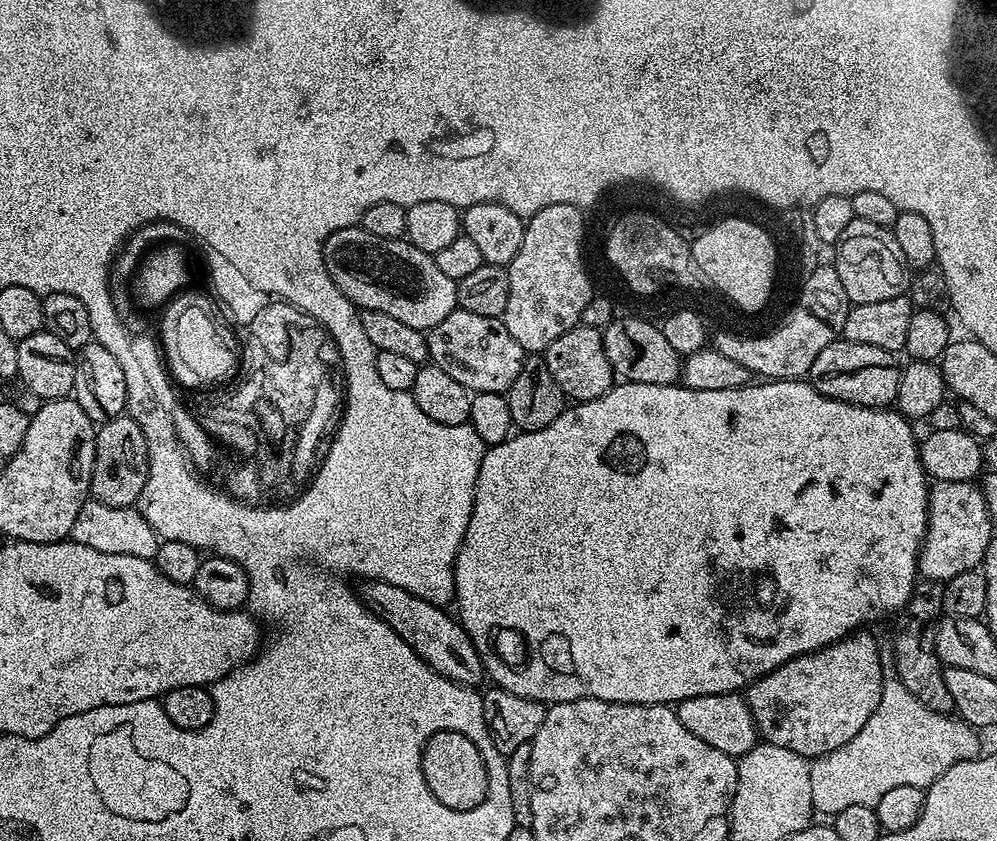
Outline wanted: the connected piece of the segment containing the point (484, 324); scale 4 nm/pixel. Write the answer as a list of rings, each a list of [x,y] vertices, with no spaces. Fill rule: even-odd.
[[[459,306],[438,326],[427,333],[428,360],[437,364],[454,382],[462,382],[469,392],[507,393],[508,387],[518,378],[518,370],[522,370],[526,359],[524,347],[506,330],[503,319],[482,314],[470,314],[470,310],[462,310]]]

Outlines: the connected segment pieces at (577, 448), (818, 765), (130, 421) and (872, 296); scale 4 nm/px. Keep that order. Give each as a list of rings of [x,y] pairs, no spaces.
[[[801,378],[801,379],[799,379],[799,380],[769,380],[769,381],[767,381],[767,382],[753,382],[753,383],[751,383],[751,384],[747,384],[747,385],[746,385],[746,386],[742,386],[742,387],[741,387],[741,388],[735,388],[735,389],[734,389],[734,390],[690,390],[690,389],[689,389],[689,388],[685,388],[685,387],[683,387],[683,386],[681,386],[681,385],[680,385],[680,384],[679,384],[679,383],[674,383],[674,384],[629,384],[629,383],[627,383],[627,382],[620,382],[620,383],[617,383],[617,384],[616,384],[616,385],[615,385],[615,386],[613,386],[613,388],[612,388],[612,389],[610,389],[610,390],[609,390],[609,391],[608,391],[608,392],[607,392],[607,393],[606,393],[606,394],[602,394],[602,395],[601,395],[601,396],[599,396],[599,397],[598,397],[598,398],[594,398],[594,399],[593,399],[593,400],[582,400],[582,401],[579,401],[579,402],[576,402],[576,403],[573,403],[573,404],[572,404],[572,405],[571,405],[571,406],[568,406],[568,407],[565,407],[565,410],[564,410],[564,412],[563,412],[563,413],[562,413],[562,414],[558,414],[558,418],[554,418],[554,422],[550,422],[550,426],[546,426],[546,427],[545,427],[545,428],[543,428],[543,429],[542,429],[542,430],[534,430],[534,431],[533,431],[533,432],[522,432],[522,431],[517,431],[517,432],[516,432],[516,433],[515,433],[515,434],[513,434],[513,435],[511,435],[511,436],[509,436],[509,437],[508,437],[508,439],[506,439],[506,440],[504,440],[504,441],[502,441],[502,442],[501,442],[501,444],[493,444],[493,445],[491,445],[491,447],[489,447],[489,448],[488,448],[488,449],[487,449],[487,451],[485,451],[485,453],[484,453],[484,457],[483,457],[483,458],[482,458],[482,466],[481,466],[481,467],[480,467],[480,469],[479,469],[479,470],[478,470],[478,478],[477,478],[477,479],[476,479],[476,485],[475,485],[475,486],[474,486],[474,506],[473,506],[473,507],[472,507],[472,513],[471,513],[471,514],[470,514],[470,526],[466,526],[466,534],[465,534],[465,535],[464,535],[464,537],[463,537],[463,538],[462,538],[462,542],[461,542],[461,543],[460,543],[460,549],[459,549],[459,550],[458,550],[458,554],[457,554],[457,555],[456,555],[456,565],[455,565],[455,566],[454,566],[454,582],[455,582],[455,583],[456,583],[456,598],[455,598],[455,601],[454,601],[454,608],[455,608],[455,611],[456,611],[456,612],[457,612],[457,613],[458,613],[458,619],[459,619],[459,622],[460,622],[460,625],[461,625],[461,626],[463,626],[463,627],[464,627],[464,629],[465,629],[465,630],[466,630],[466,634],[467,634],[467,635],[468,635],[468,637],[470,637],[470,638],[471,638],[471,639],[472,639],[472,641],[473,641],[473,642],[474,642],[474,646],[475,646],[475,647],[476,647],[476,649],[477,649],[477,650],[478,650],[478,654],[479,654],[479,655],[480,655],[480,657],[481,657],[481,658],[482,658],[482,662],[483,662],[483,663],[484,663],[484,670],[485,670],[485,673],[486,673],[486,676],[487,676],[487,679],[488,679],[488,680],[489,680],[489,681],[491,681],[491,680],[492,680],[492,681],[491,681],[491,683],[492,683],[492,684],[493,684],[493,685],[495,685],[495,687],[498,687],[498,688],[501,688],[501,689],[502,689],[502,690],[506,690],[506,691],[507,691],[507,692],[509,692],[509,693],[510,693],[510,694],[518,694],[518,695],[519,695],[519,696],[521,696],[521,697],[522,697],[522,698],[530,698],[530,699],[531,699],[531,700],[539,700],[539,701],[540,701],[540,703],[541,703],[541,704],[543,704],[543,705],[545,705],[545,706],[551,706],[551,705],[553,705],[553,704],[561,704],[561,703],[562,703],[562,702],[570,702],[570,701],[571,701],[571,700],[581,700],[581,699],[582,699],[582,698],[598,698],[598,699],[599,699],[599,700],[605,700],[605,701],[606,701],[606,702],[618,702],[618,703],[619,703],[619,704],[667,704],[667,705],[669,705],[669,706],[675,706],[675,705],[677,705],[677,704],[679,704],[679,703],[680,703],[680,701],[681,701],[681,700],[685,700],[685,699],[686,699],[686,698],[698,698],[698,697],[699,697],[699,696],[701,696],[701,695],[702,695],[702,694],[726,694],[726,693],[727,693],[727,692],[740,692],[740,691],[741,691],[741,690],[744,690],[744,689],[747,689],[747,687],[748,687],[748,685],[750,685],[750,684],[752,684],[752,683],[754,683],[754,682],[755,682],[755,680],[757,680],[757,679],[758,679],[758,678],[762,678],[762,677],[763,677],[763,676],[765,676],[765,675],[766,675],[766,674],[770,674],[770,673],[771,673],[771,672],[772,672],[772,671],[773,671],[773,670],[774,670],[774,669],[776,669],[776,668],[777,668],[777,667],[778,667],[778,666],[782,666],[782,665],[783,665],[783,664],[785,664],[785,663],[786,663],[786,662],[790,662],[790,661],[791,661],[791,660],[793,660],[793,659],[794,659],[794,658],[798,658],[798,657],[799,657],[799,656],[804,656],[804,655],[805,655],[805,654],[807,654],[807,653],[808,653],[808,652],[817,652],[817,651],[818,651],[818,650],[819,650],[819,648],[826,648],[826,647],[828,647],[828,645],[830,645],[830,644],[834,644],[834,643],[836,643],[836,641],[837,641],[837,640],[840,640],[840,639],[841,639],[841,638],[843,638],[843,636],[851,636],[851,635],[852,635],[852,633],[853,633],[853,632],[855,632],[855,631],[857,631],[857,630],[860,630],[860,629],[863,629],[863,628],[864,628],[864,627],[865,627],[865,626],[868,626],[868,623],[870,623],[870,622],[871,622],[871,620],[880,620],[880,619],[882,619],[882,618],[883,618],[883,616],[888,616],[888,615],[890,615],[890,616],[889,616],[889,617],[891,617],[891,616],[892,616],[892,615],[893,615],[893,614],[896,614],[896,613],[899,613],[899,611],[900,611],[900,609],[901,609],[901,608],[903,608],[903,606],[904,606],[904,604],[905,604],[905,603],[906,603],[906,602],[907,602],[907,600],[908,600],[908,599],[909,599],[909,598],[910,598],[910,594],[911,594],[911,593],[912,593],[912,590],[913,590],[913,588],[915,588],[915,587],[916,587],[916,585],[917,585],[917,583],[918,583],[918,561],[919,561],[919,558],[920,558],[920,543],[922,543],[922,542],[923,542],[923,541],[924,541],[924,532],[925,532],[925,531],[926,531],[926,529],[928,529],[928,490],[929,490],[929,487],[930,487],[930,484],[929,484],[929,481],[928,481],[928,480],[927,480],[927,479],[926,479],[926,473],[925,473],[925,471],[924,471],[924,467],[923,467],[923,466],[922,466],[922,462],[921,462],[921,461],[920,461],[920,444],[919,444],[919,443],[918,443],[918,436],[917,436],[917,440],[916,440],[916,436],[915,436],[915,434],[914,434],[914,433],[912,433],[912,428],[911,428],[911,427],[912,427],[912,428],[913,428],[913,425],[912,425],[912,424],[911,424],[911,423],[910,423],[910,421],[909,421],[909,419],[908,419],[908,417],[906,417],[906,416],[902,416],[902,415],[900,415],[900,413],[899,413],[899,412],[897,412],[897,411],[895,411],[895,410],[889,410],[889,409],[888,409],[888,408],[863,408],[863,407],[862,407],[862,406],[858,406],[858,405],[857,405],[857,404],[847,404],[847,403],[846,403],[846,402],[842,402],[842,401],[841,401],[841,400],[835,400],[835,399],[834,399],[834,398],[826,398],[826,397],[825,397],[825,396],[823,396],[823,395],[822,395],[822,394],[818,394],[818,390],[814,390],[814,386],[813,386],[813,385],[812,385],[812,384],[809,384],[809,383],[808,383],[808,381],[807,381],[807,379],[804,379],[804,378]]]
[[[885,679],[882,698],[878,706],[874,706],[874,714],[866,718],[866,726],[862,726],[862,730],[858,730],[858,734],[854,734],[850,742],[838,746],[838,750],[830,750],[825,756],[817,756],[811,761],[810,798],[813,809],[817,813],[825,812],[828,818],[835,818],[842,810],[846,810],[846,806],[875,806],[882,794],[895,790],[898,786],[927,789],[939,776],[946,774],[950,766],[975,760],[981,755],[980,736],[981,733],[977,729],[971,728],[966,721],[955,715],[935,712],[922,706],[922,702],[918,702],[918,698],[914,698],[914,694],[910,694],[910,690],[906,690],[900,680]]]
[[[127,414],[103,421],[96,430],[91,499],[111,508],[131,508],[139,501],[147,477],[148,447],[142,426]]]
[[[852,220],[850,226],[842,233],[842,238],[834,246],[836,260],[834,266],[838,270],[838,279],[846,289],[846,298],[849,305],[865,304],[866,302],[886,302],[890,298],[905,295],[912,287],[913,269],[909,268],[902,249],[898,246],[898,238],[894,238],[891,228],[873,226],[871,222]]]

